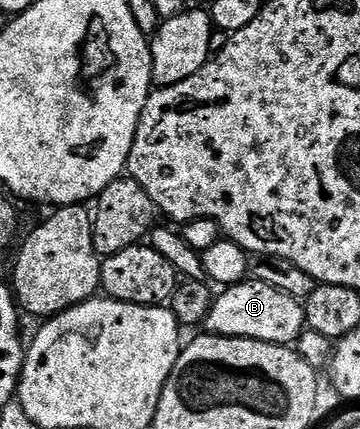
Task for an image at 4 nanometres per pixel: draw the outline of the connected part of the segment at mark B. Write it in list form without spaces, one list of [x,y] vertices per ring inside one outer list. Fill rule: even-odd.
[[[245,281],[225,287],[213,298],[203,326],[213,335],[230,335],[233,339],[257,339],[263,343],[295,344],[306,329],[301,300],[268,284]]]

